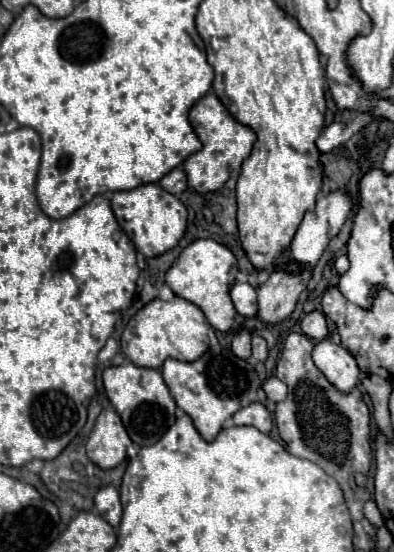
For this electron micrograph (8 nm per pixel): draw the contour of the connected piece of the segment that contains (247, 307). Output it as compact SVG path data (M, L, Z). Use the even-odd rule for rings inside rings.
M234 283L232 289L230 289L230 297L234 301L234 307L236 311L242 315L242 317L254 317L256 311L258 311L258 305L256 305L256 289L250 285L250 283Z

